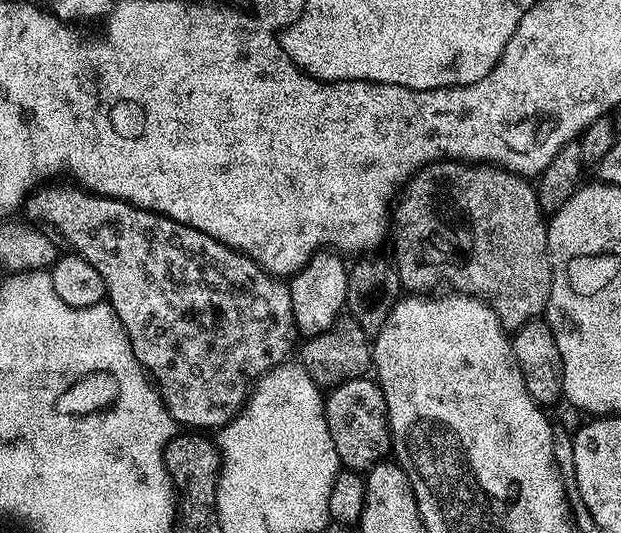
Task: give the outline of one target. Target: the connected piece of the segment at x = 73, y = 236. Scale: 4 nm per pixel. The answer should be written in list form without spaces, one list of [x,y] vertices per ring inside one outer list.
[[[71,187],[50,188],[46,192],[41,191],[38,195],[35,195],[26,206],[29,214],[33,216],[29,217],[36,222],[46,220],[48,223],[54,224],[61,234],[68,239],[68,244],[72,247],[69,249],[75,255],[86,258],[86,262],[90,262],[90,266],[94,266],[94,270],[98,270],[98,274],[102,274],[107,303],[112,305],[112,309],[116,311],[116,317],[124,324],[124,329],[130,338],[136,357],[154,381],[161,398],[168,406],[168,412],[176,419],[177,423],[182,426],[189,426],[194,430],[208,430],[204,428],[214,428],[216,426],[218,428],[226,424],[236,414],[246,398],[246,391],[250,384],[247,384],[248,380],[244,375],[247,372],[263,374],[273,365],[283,363],[289,357],[287,354],[292,348],[292,343],[294,343],[293,348],[297,343],[298,333],[292,317],[292,303],[288,293],[288,284],[283,279],[268,275],[248,256],[244,256],[230,246],[210,238],[210,234],[206,234],[202,230],[194,230],[194,226],[174,222],[169,216],[160,216],[157,212],[147,212],[145,208],[128,204],[124,200],[112,200],[108,196],[98,196],[87,190],[81,190],[79,187]]]

